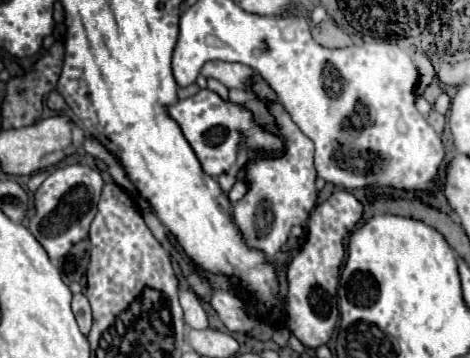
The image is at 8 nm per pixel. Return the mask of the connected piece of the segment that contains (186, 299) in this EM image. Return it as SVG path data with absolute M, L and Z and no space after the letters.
M181 291L179 301L185 311L185 323L189 327L193 327L193 329L207 329L209 327L209 317L193 291Z

